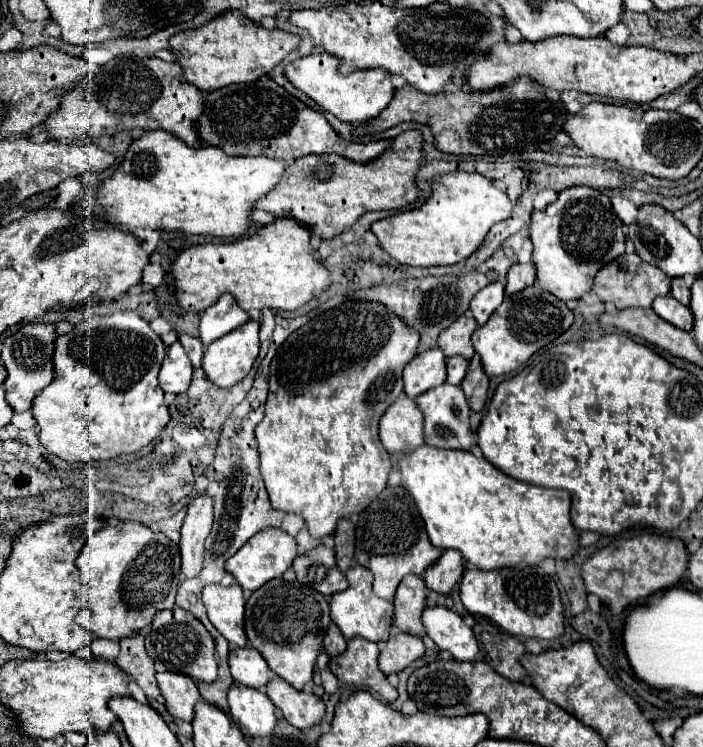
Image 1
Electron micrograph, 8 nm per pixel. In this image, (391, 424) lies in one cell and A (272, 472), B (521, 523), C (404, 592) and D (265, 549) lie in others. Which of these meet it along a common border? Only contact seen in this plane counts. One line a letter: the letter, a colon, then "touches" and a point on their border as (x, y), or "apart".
A: touches (378, 427)
B: touches (411, 451)
C: apart
D: apart

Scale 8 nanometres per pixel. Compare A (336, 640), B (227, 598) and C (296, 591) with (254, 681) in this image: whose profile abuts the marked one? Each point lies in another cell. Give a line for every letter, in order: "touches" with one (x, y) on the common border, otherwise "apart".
A: apart
B: touches (238, 646)
C: touches (262, 658)

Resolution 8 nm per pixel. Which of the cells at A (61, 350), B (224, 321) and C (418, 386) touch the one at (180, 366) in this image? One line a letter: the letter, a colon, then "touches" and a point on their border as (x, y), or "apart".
A: touches (159, 370)
B: apart
C: apart

